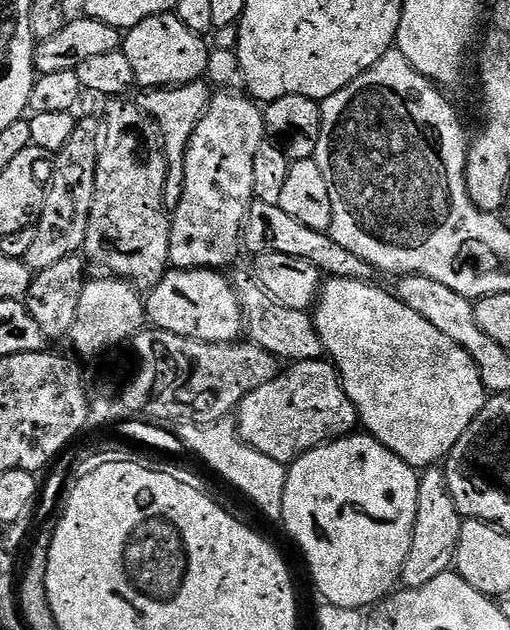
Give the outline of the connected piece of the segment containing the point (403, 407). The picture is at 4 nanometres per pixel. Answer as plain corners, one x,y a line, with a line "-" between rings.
328,277
321,287
321,297
313,310
315,327
321,336
330,361
339,371
339,378
343,382
349,400
353,400
355,411
359,413
362,429
372,438
376,438
382,446
389,448
397,456
401,456
401,460
405,460
409,465
416,468
434,467
446,459
457,444
457,440
461,440
461,436
469,428
469,424
473,424
473,420
479,415
484,404
487,403
489,391
484,386
479,375
479,369
475,367
475,362
471,359
467,350
458,346
453,340
449,340
449,336
445,336
445,332
433,328
433,324
429,324
429,320
417,316
417,312
413,312
413,308
406,306
392,291
390,294
389,291
382,290
379,286
371,285
375,284
357,278

